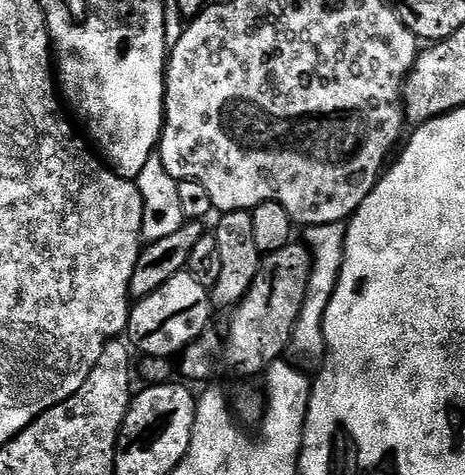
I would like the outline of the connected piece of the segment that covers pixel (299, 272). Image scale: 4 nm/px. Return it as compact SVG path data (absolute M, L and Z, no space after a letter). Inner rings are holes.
M291 241L284 249L265 256L250 292L229 312L226 340L221 343L213 333L207 333L195 343L189 343L186 350L181 352L177 360L179 363L176 363L177 370L178 367L182 370L181 378L210 379L222 362L226 362L227 369L234 375L261 376L267 367L283 358L290 346L296 317L300 317L300 309L304 305L311 267L310 251L302 241Z

